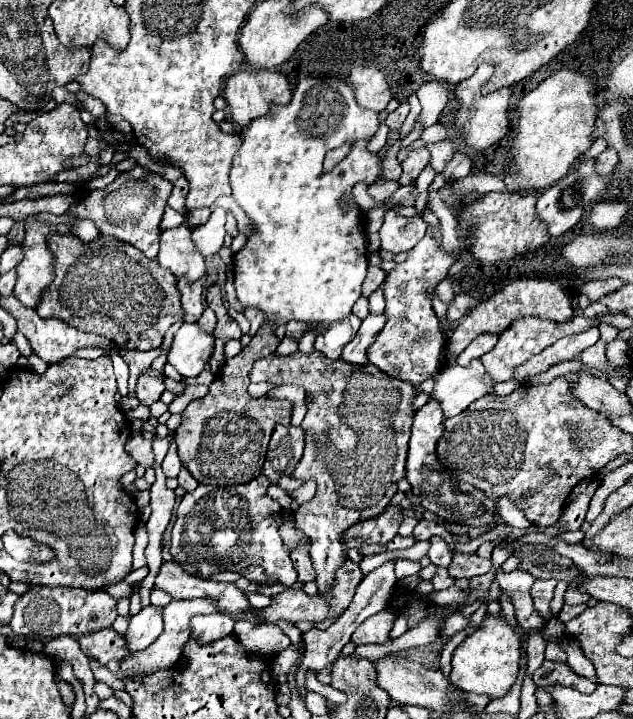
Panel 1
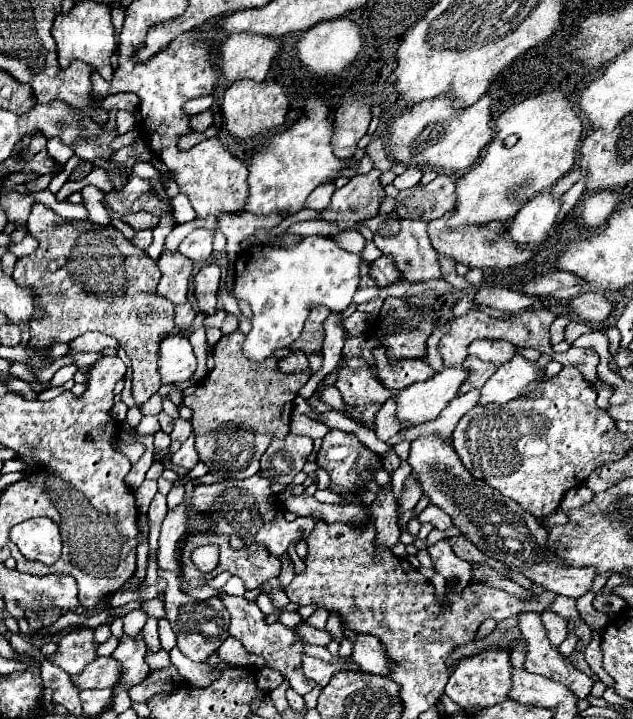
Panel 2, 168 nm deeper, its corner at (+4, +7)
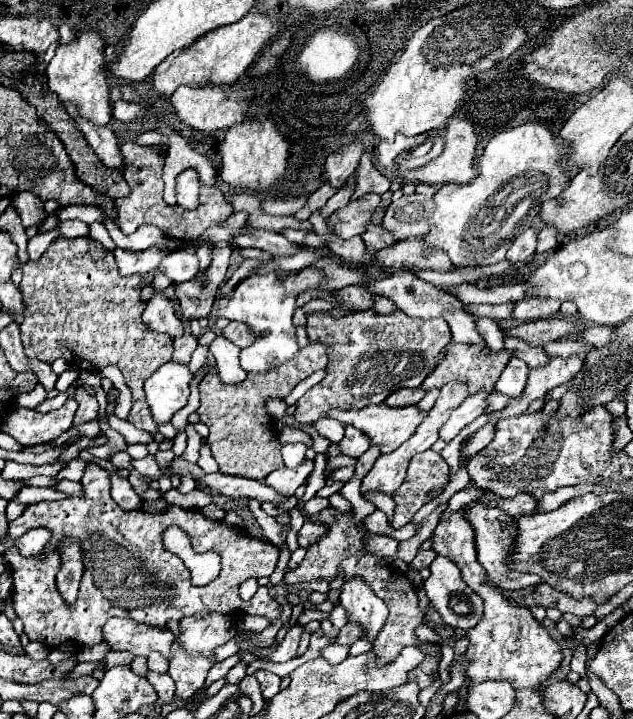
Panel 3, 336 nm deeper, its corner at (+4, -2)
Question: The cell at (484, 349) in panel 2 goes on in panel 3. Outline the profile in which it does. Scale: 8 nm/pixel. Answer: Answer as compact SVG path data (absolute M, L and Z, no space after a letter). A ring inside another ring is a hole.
M511 358L507 368L501 372L501 376L495 384L495 390L509 396L509 398L523 396L523 390L527 384L527 372L529 372L529 366L523 360Z

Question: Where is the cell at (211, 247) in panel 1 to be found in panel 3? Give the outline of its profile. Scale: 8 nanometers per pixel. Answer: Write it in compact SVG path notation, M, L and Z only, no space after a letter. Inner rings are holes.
M189 244L183 250L177 250L177 252L171 252L169 256L165 256L157 268L153 268L151 272L141 276L143 278L141 288L149 286L157 274L165 274L173 282L187 282L187 280L195 278L197 270L199 270L199 260L197 260L195 250L197 250L197 244Z

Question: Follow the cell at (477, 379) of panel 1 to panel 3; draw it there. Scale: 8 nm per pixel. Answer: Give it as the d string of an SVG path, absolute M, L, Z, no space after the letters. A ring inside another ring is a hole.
M385 404L365 406L361 410L331 410L327 414L327 418L333 418L333 420L341 422L343 426L353 426L353 428L361 430L371 440L371 446L379 446L381 454L391 454L391 450L399 448L407 438L411 438L411 434L415 434L419 422L423 422L425 416L427 416L427 412L421 412L417 406L389 408Z

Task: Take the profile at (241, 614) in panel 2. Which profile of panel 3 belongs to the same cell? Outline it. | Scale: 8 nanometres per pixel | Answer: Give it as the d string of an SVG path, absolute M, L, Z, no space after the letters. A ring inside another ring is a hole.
M257 670L255 672L255 678L259 680L259 686L261 686L261 694L265 700L273 698L277 692L279 692L279 684L281 684L281 678L276 676L272 672L265 672L265 670Z

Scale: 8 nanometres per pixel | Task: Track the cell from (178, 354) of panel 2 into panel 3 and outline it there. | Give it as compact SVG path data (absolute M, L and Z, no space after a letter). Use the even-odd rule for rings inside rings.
M167 362L143 384L145 400L157 426L171 422L173 414L187 404L189 380L193 374L185 364Z

